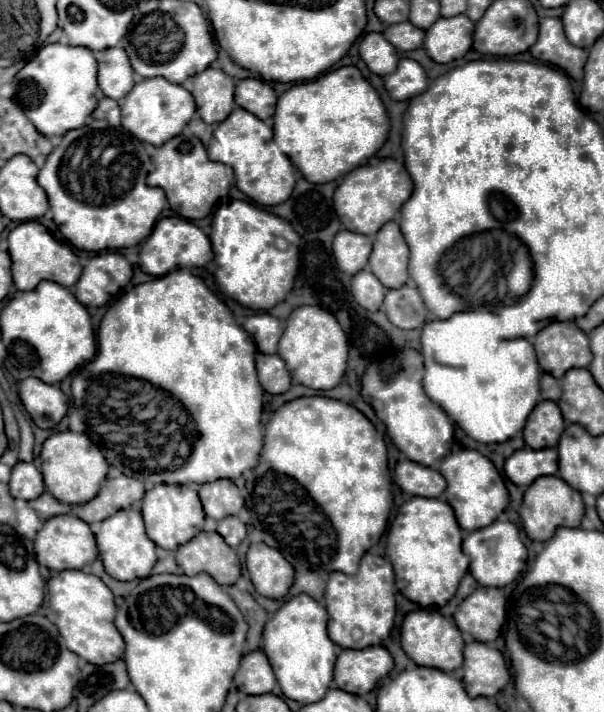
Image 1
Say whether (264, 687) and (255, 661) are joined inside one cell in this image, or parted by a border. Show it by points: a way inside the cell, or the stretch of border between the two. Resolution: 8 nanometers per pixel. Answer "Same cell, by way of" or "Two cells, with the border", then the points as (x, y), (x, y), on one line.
Same cell, by way of (263, 673)

